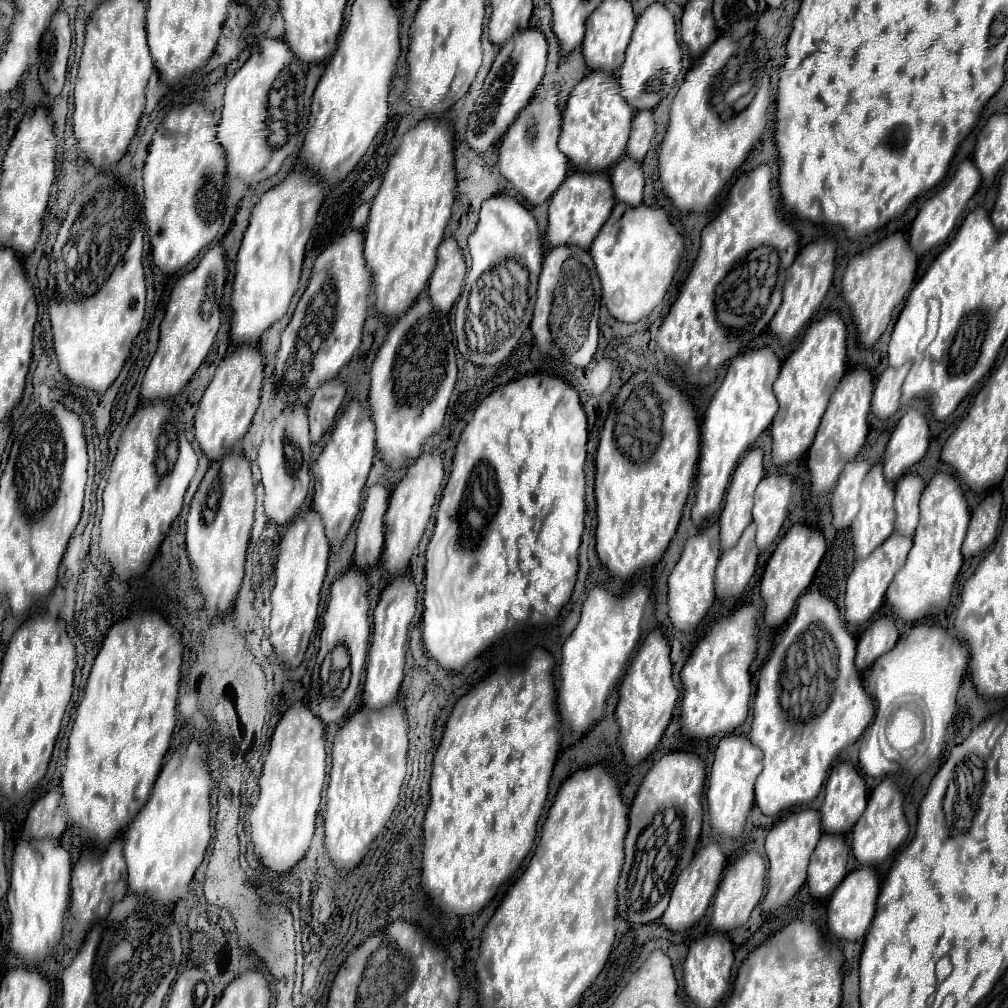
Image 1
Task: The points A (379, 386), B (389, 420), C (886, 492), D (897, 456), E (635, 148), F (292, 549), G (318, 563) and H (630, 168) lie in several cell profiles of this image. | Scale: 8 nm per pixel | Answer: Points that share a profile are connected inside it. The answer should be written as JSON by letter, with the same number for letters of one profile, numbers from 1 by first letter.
{"A":1,"B":1,"C":2,"D":3,"E":4,"F":5,"G":5,"H":6}

